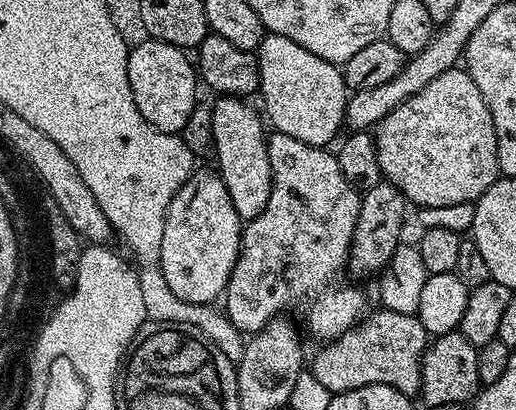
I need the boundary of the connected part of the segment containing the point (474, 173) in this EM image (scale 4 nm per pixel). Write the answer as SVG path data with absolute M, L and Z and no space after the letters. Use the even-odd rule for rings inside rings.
M462 67L444 71L444 75L432 79L432 83L424 87L424 91L416 91L412 99L400 103L396 111L389 113L377 125L372 136L383 178L392 182L414 207L427 209L456 207L456 203L473 203L500 176L492 111L488 111L488 103L484 103L480 87L472 83L469 73Z

